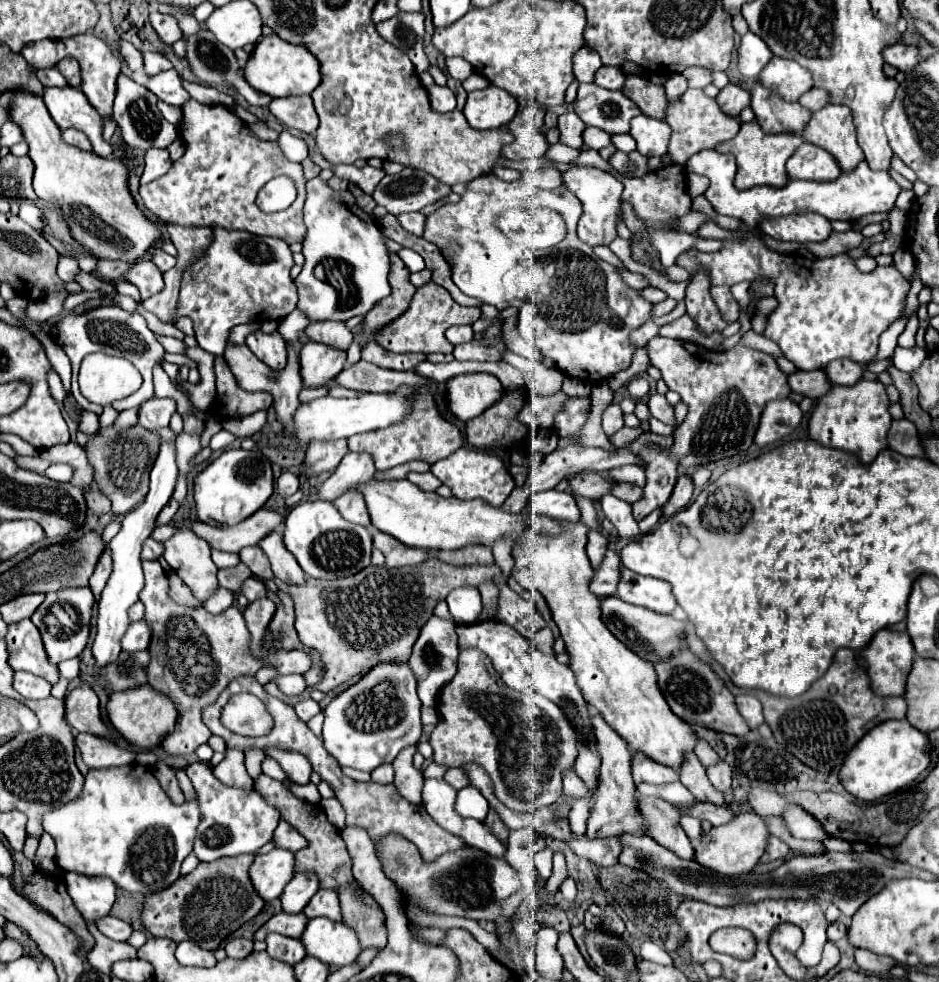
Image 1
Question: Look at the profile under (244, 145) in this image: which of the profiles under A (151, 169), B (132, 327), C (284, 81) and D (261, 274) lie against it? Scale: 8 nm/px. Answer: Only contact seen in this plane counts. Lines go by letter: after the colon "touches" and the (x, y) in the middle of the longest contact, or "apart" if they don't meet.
A: touches (158, 178)
B: apart
C: apart
D: touches (252, 233)

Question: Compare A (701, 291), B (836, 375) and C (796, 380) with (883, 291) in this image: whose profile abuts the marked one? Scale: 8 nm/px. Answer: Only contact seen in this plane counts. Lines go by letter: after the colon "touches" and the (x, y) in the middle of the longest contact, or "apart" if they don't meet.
A: touches (707, 271)
B: touches (843, 358)
C: touches (810, 370)

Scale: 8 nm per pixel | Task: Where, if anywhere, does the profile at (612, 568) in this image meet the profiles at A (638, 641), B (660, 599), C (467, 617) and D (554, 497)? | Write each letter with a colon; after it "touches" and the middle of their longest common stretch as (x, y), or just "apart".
A: touches (608, 595)
B: touches (618, 579)
C: apart
D: apart

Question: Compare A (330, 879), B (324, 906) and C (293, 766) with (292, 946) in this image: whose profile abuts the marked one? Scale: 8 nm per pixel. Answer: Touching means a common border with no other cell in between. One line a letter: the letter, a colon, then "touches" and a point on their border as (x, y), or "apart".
A: apart
B: apart
C: apart

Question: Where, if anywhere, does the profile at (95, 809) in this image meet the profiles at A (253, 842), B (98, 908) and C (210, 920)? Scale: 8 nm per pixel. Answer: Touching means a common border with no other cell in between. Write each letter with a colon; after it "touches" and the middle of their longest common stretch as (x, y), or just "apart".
A: touches (198, 823)
B: touches (93, 875)
C: touches (163, 888)

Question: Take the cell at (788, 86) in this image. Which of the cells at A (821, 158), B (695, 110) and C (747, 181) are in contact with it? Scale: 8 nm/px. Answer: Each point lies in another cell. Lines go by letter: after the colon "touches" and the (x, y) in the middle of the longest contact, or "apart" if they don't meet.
A: apart
B: apart
C: apart

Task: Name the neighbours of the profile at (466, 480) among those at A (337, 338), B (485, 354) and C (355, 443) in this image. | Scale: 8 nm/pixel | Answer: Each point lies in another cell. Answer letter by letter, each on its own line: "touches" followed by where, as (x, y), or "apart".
A: apart
B: apart
C: touches (448, 455)

